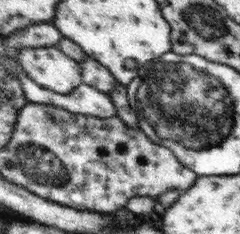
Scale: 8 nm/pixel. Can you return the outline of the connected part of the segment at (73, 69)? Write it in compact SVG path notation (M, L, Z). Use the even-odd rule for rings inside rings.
M21 48L17 59L25 73L42 88L70 94L82 85L78 62L58 48Z

